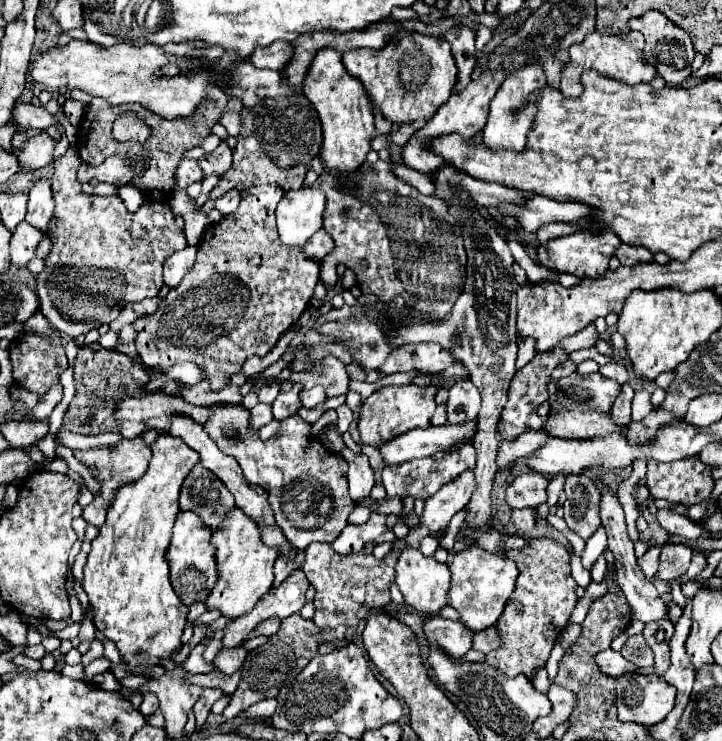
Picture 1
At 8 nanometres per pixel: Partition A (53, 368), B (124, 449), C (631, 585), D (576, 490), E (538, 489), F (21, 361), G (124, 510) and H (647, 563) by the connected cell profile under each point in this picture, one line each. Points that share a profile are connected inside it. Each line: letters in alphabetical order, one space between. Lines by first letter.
A F
B
C
D
E
G
H

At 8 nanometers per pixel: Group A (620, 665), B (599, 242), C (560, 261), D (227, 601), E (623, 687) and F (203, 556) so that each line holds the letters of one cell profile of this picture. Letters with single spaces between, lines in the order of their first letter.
A
B C
D
E
F

